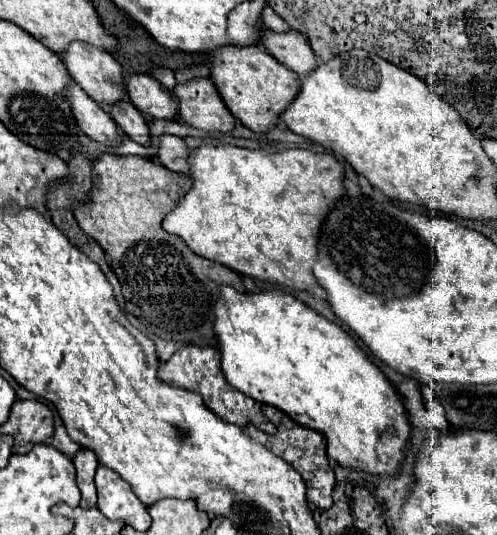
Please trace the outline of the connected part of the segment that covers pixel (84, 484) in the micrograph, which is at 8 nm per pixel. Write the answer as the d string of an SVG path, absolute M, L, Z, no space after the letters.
M79 450L73 456L73 464L77 468L77 486L81 490L81 506L93 508L97 506L97 490L95 490L95 470L99 466L97 456L93 450Z

